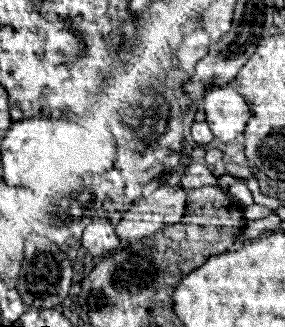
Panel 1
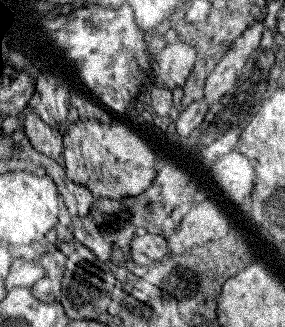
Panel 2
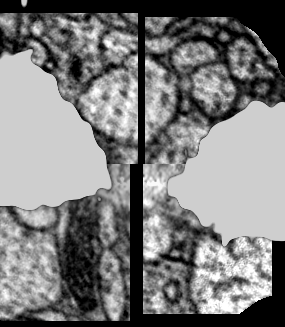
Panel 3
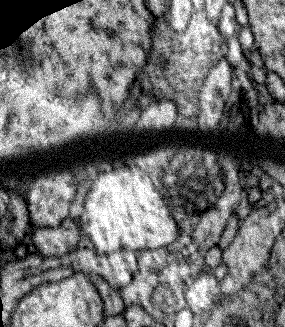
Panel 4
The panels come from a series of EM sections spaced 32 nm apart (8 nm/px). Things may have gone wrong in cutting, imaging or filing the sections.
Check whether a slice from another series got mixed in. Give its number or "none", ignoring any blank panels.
none

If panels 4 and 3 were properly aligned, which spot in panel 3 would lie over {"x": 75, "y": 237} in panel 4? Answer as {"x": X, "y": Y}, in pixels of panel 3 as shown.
{"x": 175, "y": 61}

